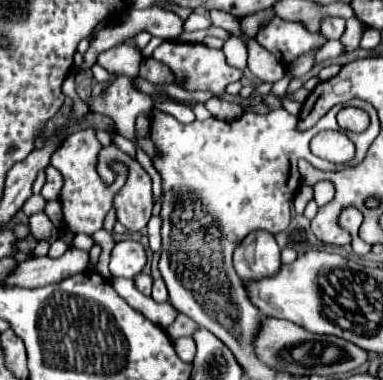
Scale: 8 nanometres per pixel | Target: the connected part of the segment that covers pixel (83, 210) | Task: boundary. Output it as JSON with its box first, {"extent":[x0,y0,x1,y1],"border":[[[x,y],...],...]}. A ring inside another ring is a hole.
{"extent":[52,128,120,236],"border":[[[82,128],[74,134],[70,134],[64,140],[64,146],[56,150],[52,156],[52,166],[62,174],[64,186],[60,192],[60,204],[62,204],[62,214],[64,214],[64,230],[70,230],[72,234],[84,232],[92,236],[96,230],[102,228],[106,214],[112,208],[114,196],[118,194],[120,186],[114,184],[104,184],[96,172],[98,164],[98,152],[102,150],[102,144],[96,138],[94,128]]]}

